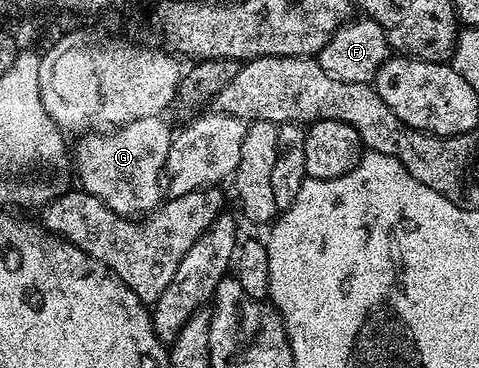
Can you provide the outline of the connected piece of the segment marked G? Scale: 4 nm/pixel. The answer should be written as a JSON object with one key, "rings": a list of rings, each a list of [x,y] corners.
{"rings":[[[163,116],[143,117],[111,131],[85,132],[79,138],[81,141],[76,145],[76,157],[74,153],[74,177],[76,169],[76,177],[80,180],[79,188],[85,193],[94,195],[103,205],[110,207],[110,211],[123,217],[136,219],[141,215],[151,213],[162,201],[160,189],[162,193],[162,178],[165,176],[164,164],[174,136],[174,129],[171,129],[164,120]]]}

